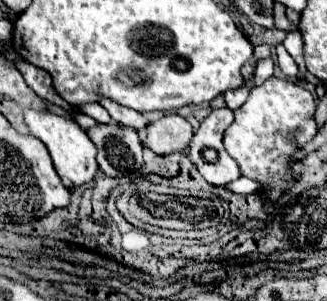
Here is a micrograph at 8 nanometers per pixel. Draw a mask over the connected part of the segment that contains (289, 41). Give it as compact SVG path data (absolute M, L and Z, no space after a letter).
M298 30L287 33L287 37L283 42L283 45L299 67L297 78L304 80L304 74L307 69L303 56L303 40L301 33Z

